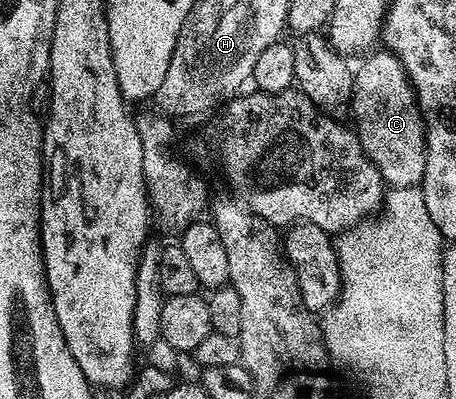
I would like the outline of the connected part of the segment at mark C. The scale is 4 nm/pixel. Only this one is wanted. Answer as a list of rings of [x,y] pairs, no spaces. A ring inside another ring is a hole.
[[[373,50],[364,57],[361,65],[356,65],[353,73],[354,90],[351,101],[353,120],[357,137],[361,139],[361,148],[369,161],[379,170],[379,174],[389,188],[418,187],[425,173],[427,158],[425,157],[425,121],[421,119],[421,107],[417,104],[417,94],[409,75],[399,58],[388,50]]]

